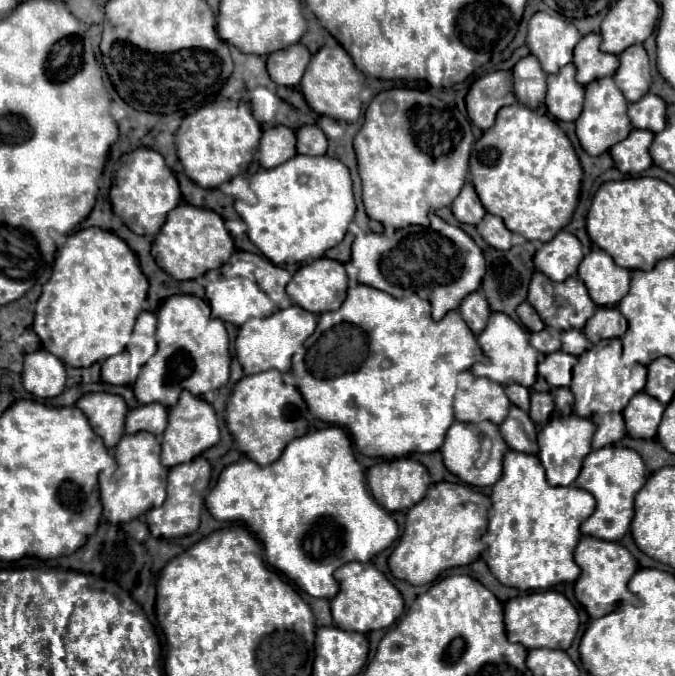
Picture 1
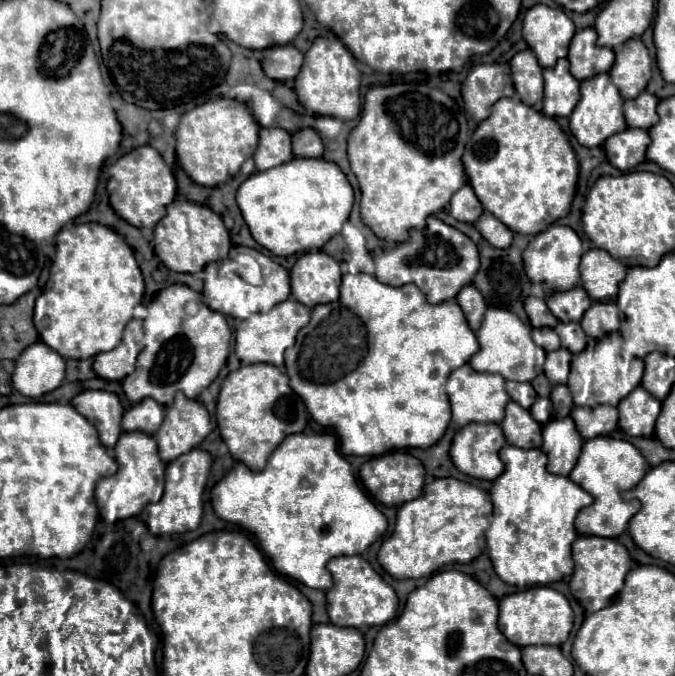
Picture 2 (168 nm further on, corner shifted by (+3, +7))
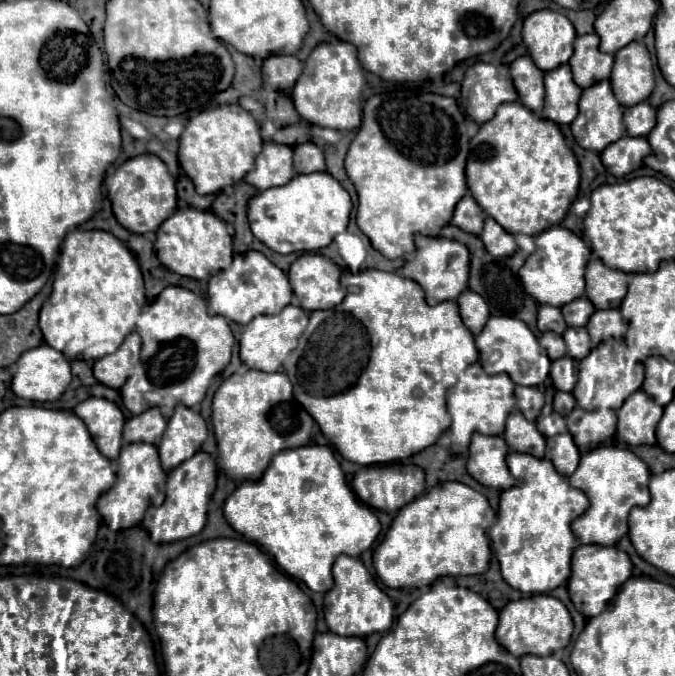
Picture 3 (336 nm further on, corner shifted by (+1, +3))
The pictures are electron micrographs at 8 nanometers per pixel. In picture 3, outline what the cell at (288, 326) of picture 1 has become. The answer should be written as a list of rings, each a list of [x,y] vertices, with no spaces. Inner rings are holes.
[[[287,305],[279,315],[257,315],[249,325],[243,326],[239,339],[241,361],[257,371],[279,371],[281,363],[291,355],[299,343],[299,335],[305,331],[309,313],[297,305]]]

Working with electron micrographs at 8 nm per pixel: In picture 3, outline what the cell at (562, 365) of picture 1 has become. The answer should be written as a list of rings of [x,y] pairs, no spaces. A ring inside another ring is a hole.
[[[563,357],[563,359],[557,359],[555,363],[551,363],[551,379],[553,379],[553,385],[555,389],[559,391],[573,391],[575,387],[575,361],[569,359],[569,357]]]

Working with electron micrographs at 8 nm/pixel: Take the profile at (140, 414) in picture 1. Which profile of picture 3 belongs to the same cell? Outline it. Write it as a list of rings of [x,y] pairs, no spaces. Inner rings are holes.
[[[157,407],[147,409],[141,415],[131,417],[125,427],[123,427],[123,443],[151,443],[151,445],[159,445],[161,443],[161,435],[165,431],[167,421],[163,419],[161,411]]]

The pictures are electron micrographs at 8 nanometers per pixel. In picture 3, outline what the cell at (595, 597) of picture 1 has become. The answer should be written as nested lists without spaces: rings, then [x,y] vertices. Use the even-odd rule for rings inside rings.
[[[579,545],[571,557],[571,577],[567,583],[569,597],[575,609],[585,617],[595,617],[605,611],[607,603],[617,595],[619,587],[631,577],[631,559],[619,547],[603,545]]]

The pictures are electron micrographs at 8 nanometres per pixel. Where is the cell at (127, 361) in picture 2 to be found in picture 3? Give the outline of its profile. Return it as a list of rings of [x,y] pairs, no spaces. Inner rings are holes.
[[[131,332],[115,353],[95,361],[93,365],[95,379],[111,389],[119,389],[132,375],[134,364],[141,362],[141,345],[139,334]]]

